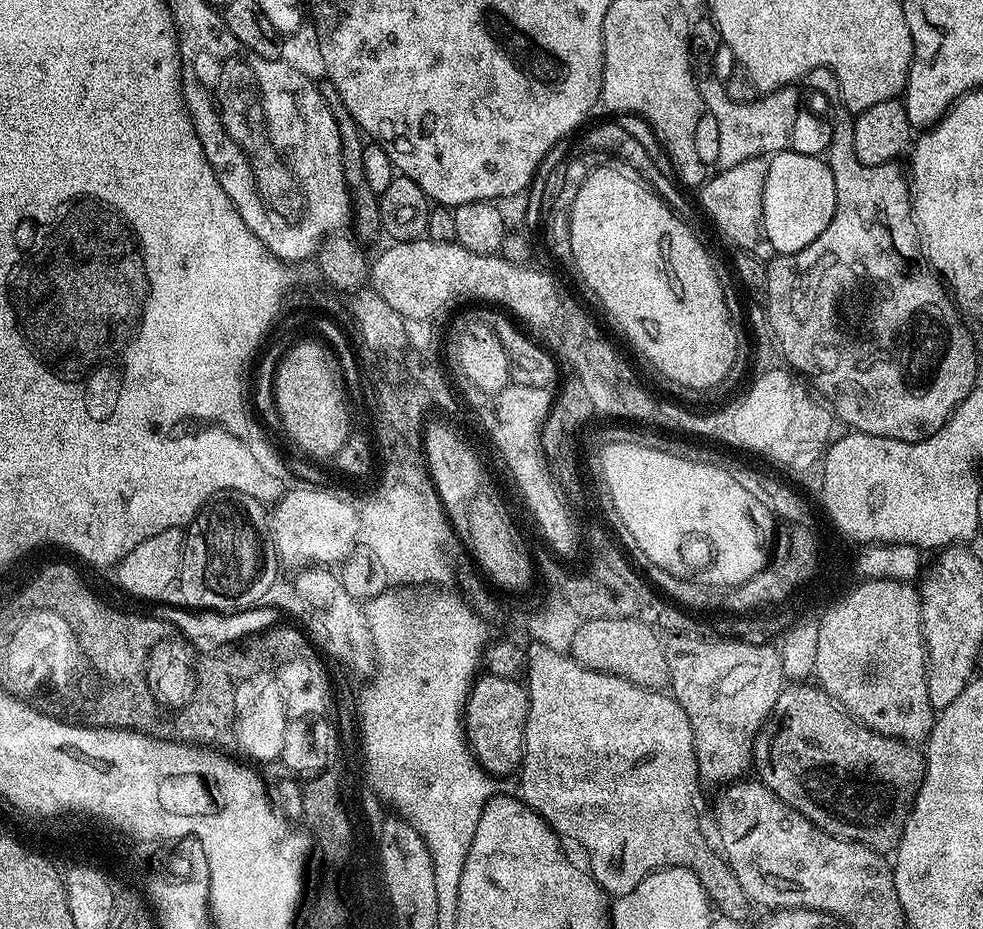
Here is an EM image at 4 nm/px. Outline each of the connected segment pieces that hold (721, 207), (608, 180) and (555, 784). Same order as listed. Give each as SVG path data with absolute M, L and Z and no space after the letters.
M755 156L746 162L738 162L738 166L720 168L716 173L709 175L708 181L699 189L700 204L704 207L704 212L716 223L716 228L732 244L737 244L740 250L747 249L748 232L761 231L761 220L763 218L763 188L767 178L767 168L769 161L763 156Z
M596 168L580 184L580 189L571 197L572 217L570 218L570 228L573 229L573 243L575 245L577 260L580 268L583 268L584 276L588 277L589 284L592 284L596 292L604 298L608 308L616 312L621 323L629 326L632 332L632 339L640 348L648 351L648 356L652 361L659 364L660 368L669 372L685 384L706 385L719 380L728 369L729 361L732 360L733 339L736 335L729 331L728 320L724 314L724 306L721 304L721 290L716 286L716 277L719 275L717 266L712 265L712 260L708 257L708 252L704 249L704 244L692 233L692 228L684 220L679 220L666 205L663 204L661 197L643 179L635 175L619 172L616 168Z
M529 643L526 648L526 687L528 690L528 717L526 718L526 730L524 731L524 759L520 761L518 777L520 776L519 799L530 807L551 828L555 828L561 837L573 840L584 847L588 855L587 871L591 872L597 884L604 889L609 897L624 896L642 878L646 878L652 872L660 868L688 868L700 880L708 899L718 901L724 894L734 894L738 890L738 878L732 872L728 861L719 851L708 848L708 840L700 829L700 787L702 781L698 770L698 758L694 750L694 734L690 730L690 718L686 718L686 710L678 703L675 696L667 691L652 691L635 685L624 677L612 676L610 673L595 672L592 669L583 668L578 661L568 654L561 654L554 649L548 649L544 645Z

